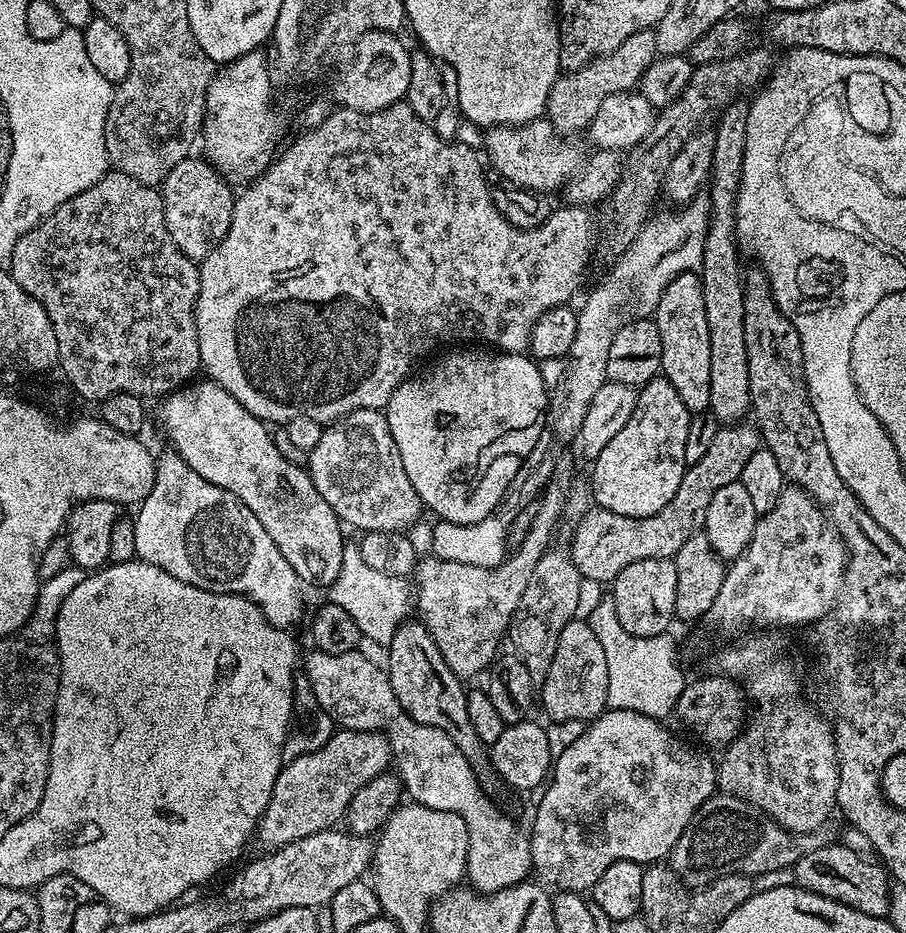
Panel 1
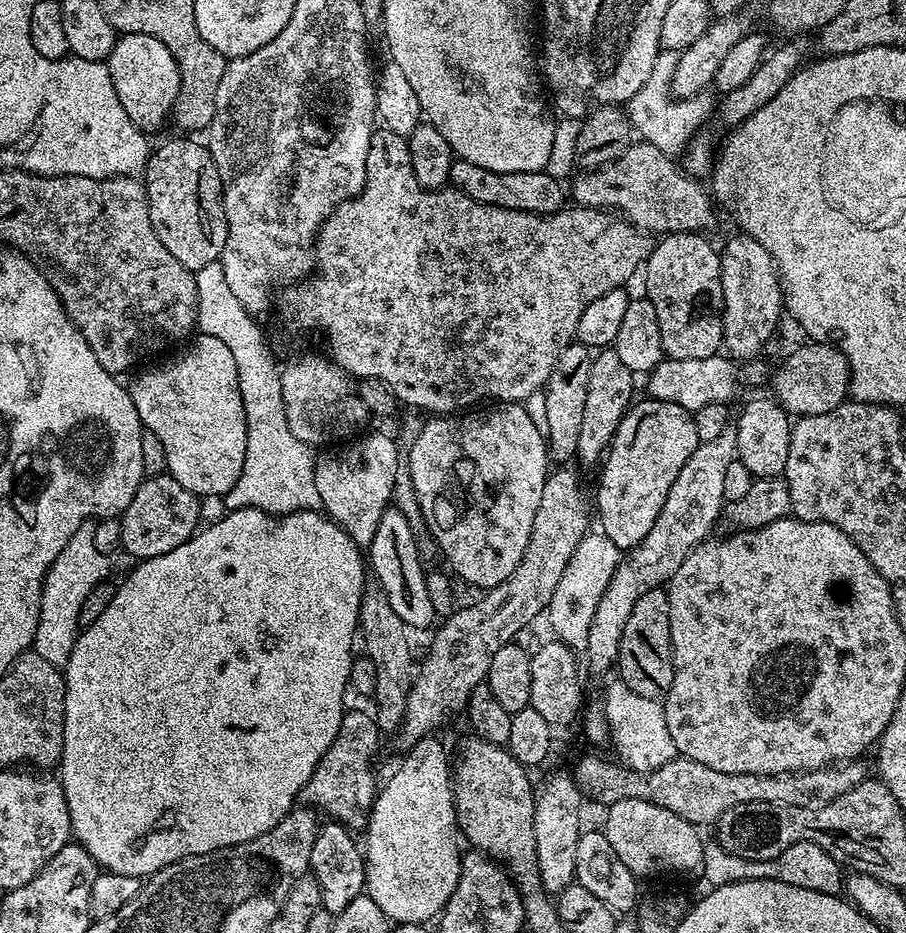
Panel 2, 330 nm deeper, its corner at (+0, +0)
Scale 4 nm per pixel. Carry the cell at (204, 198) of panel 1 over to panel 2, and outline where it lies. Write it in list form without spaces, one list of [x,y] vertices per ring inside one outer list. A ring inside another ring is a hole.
[[[180,138],[184,140],[168,140],[160,149],[153,151],[148,158],[148,165],[142,173],[142,183],[146,190],[150,222],[154,226],[154,234],[162,238],[162,246],[182,262],[192,273],[202,270],[202,266],[217,263],[226,246],[228,223],[224,213],[224,187],[218,174],[218,166],[214,166],[214,158],[207,147],[196,138]]]

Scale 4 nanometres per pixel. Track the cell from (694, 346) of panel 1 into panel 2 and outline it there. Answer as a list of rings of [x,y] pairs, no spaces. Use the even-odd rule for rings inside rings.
[[[670,232],[655,241],[642,268],[646,298],[658,314],[667,359],[710,358],[724,346],[720,254],[699,232]]]

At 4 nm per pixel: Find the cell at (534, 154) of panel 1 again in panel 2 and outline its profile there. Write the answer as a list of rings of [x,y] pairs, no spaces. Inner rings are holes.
[[[632,142],[625,148],[622,155],[600,168],[584,170],[571,181],[570,196],[581,208],[603,208],[615,210],[629,220],[635,228],[644,234],[667,234],[670,232],[699,232],[712,224],[712,200],[708,197],[709,189],[703,188],[701,181],[695,176],[689,176],[679,163],[676,164],[671,155],[658,146],[647,142]]]

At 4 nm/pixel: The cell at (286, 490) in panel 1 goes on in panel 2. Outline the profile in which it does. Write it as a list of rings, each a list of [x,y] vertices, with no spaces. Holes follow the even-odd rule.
[[[200,334],[188,346],[185,352],[178,353],[163,366],[142,373],[134,386],[131,385],[132,401],[138,410],[141,425],[161,439],[166,453],[167,475],[182,482],[182,486],[186,486],[186,490],[195,496],[223,497],[232,489],[234,482],[238,482],[246,458],[248,415],[240,393],[238,366],[234,362],[234,354],[230,354],[222,338]]]

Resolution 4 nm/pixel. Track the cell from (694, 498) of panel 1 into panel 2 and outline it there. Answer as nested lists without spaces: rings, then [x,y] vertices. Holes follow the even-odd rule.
[[[804,342],[801,348],[794,349],[781,362],[780,369],[772,380],[771,395],[777,404],[784,407],[789,417],[826,414],[826,410],[834,410],[849,399],[848,383],[851,377],[850,366],[842,350],[838,350],[833,344]]]

